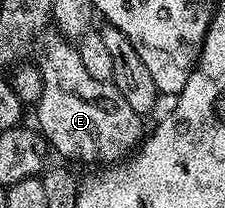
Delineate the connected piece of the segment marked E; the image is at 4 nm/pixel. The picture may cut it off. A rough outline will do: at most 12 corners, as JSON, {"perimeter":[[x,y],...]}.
{"perimeter":[[76,47],[35,60],[44,143],[89,166],[128,157],[141,117]]}

